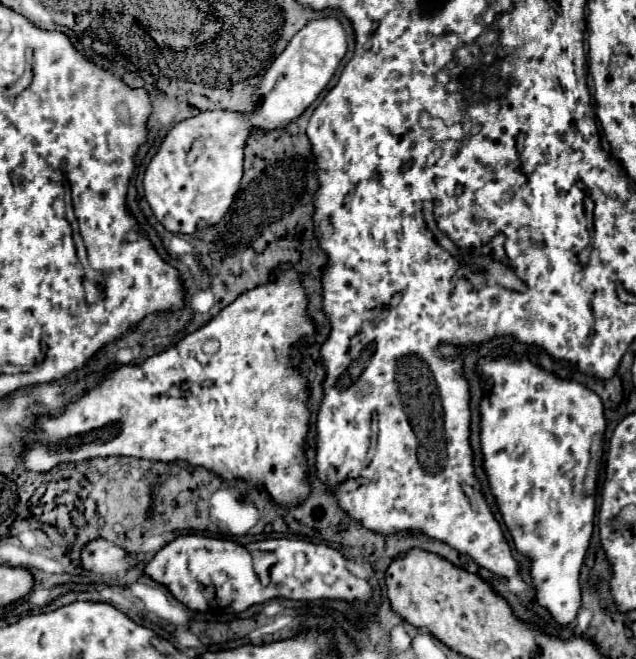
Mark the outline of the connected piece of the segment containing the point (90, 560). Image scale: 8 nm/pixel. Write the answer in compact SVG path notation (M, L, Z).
M93 539L89 541L81 551L81 563L87 571L95 573L119 573L135 567L137 553L131 553L115 543L109 543L105 539Z

